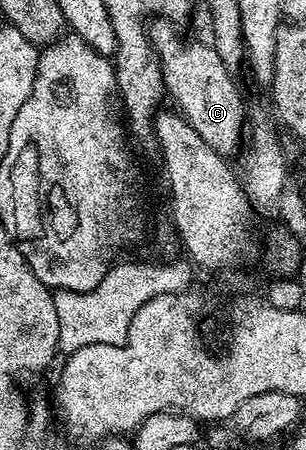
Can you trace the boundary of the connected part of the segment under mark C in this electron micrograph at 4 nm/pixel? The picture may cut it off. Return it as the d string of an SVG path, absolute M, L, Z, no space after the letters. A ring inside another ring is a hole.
M155 18L148 27L150 43L155 49L159 61L162 62L162 77L165 90L170 93L176 101L177 110L182 114L198 135L217 154L225 157L232 157L240 145L242 129L244 127L244 101L240 91L233 79L233 72L227 68L220 55L211 44L198 41L186 41L180 38L179 29L175 22L166 18Z

